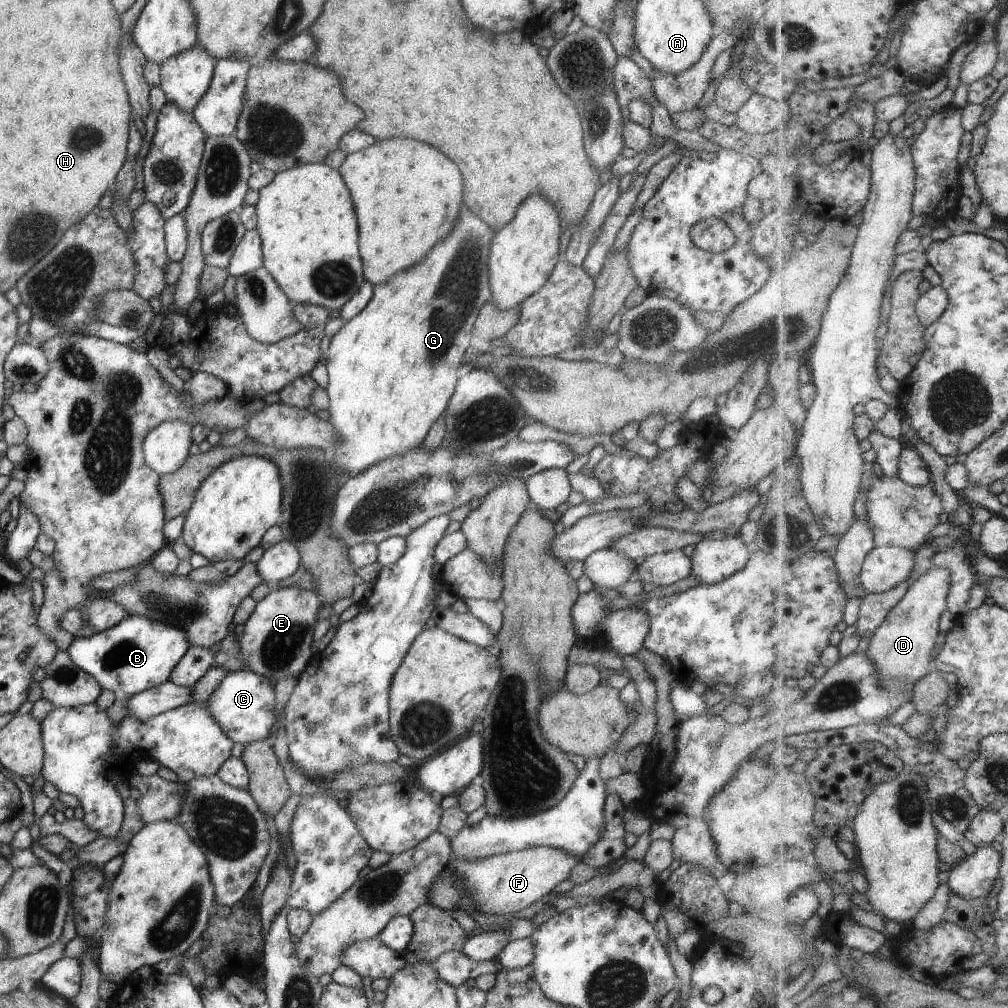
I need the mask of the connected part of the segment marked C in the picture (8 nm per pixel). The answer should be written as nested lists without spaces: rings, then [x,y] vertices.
[[[249,670],[229,671],[206,701],[212,719],[220,726],[220,729],[223,729],[224,735],[227,735],[233,742],[247,745],[250,742],[260,741],[269,737],[269,728],[275,722],[273,692],[273,684],[256,672]]]

